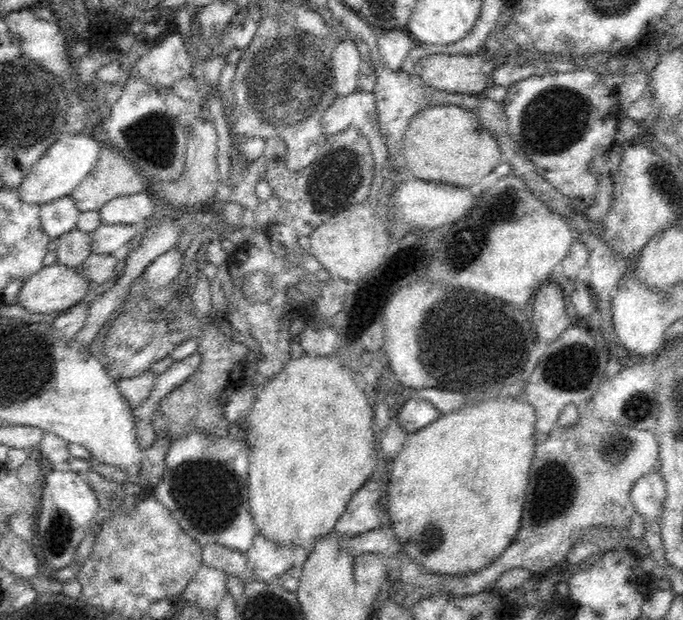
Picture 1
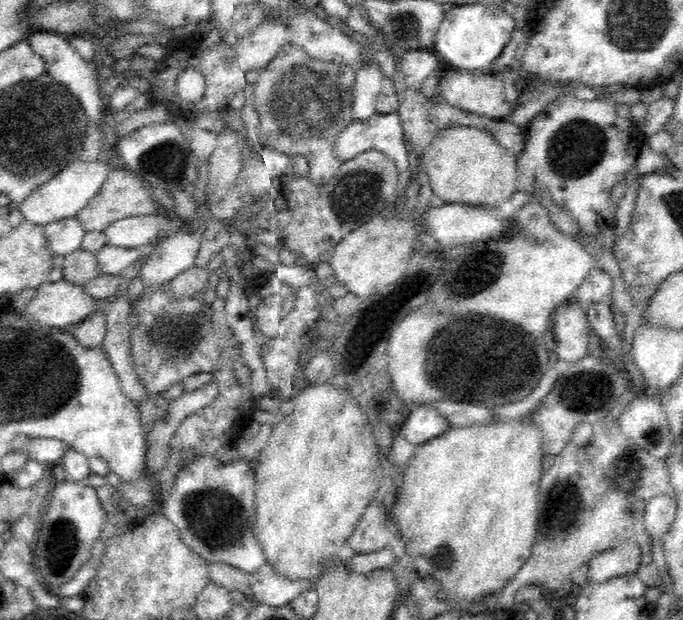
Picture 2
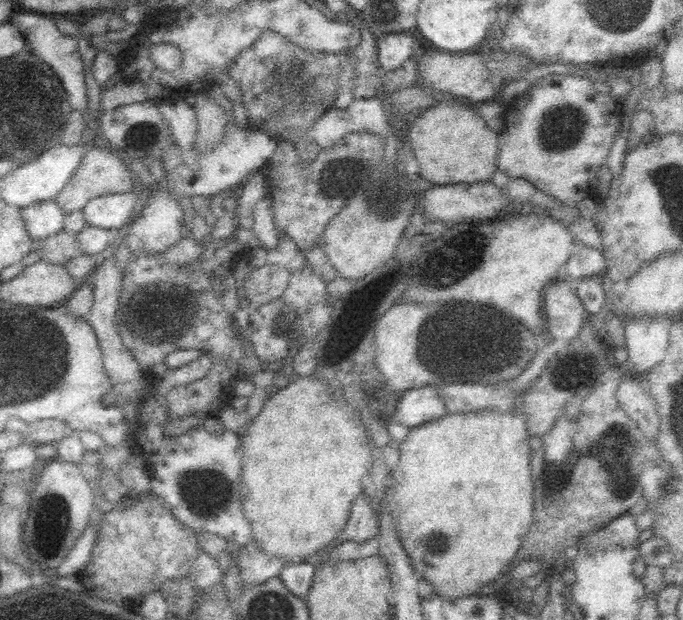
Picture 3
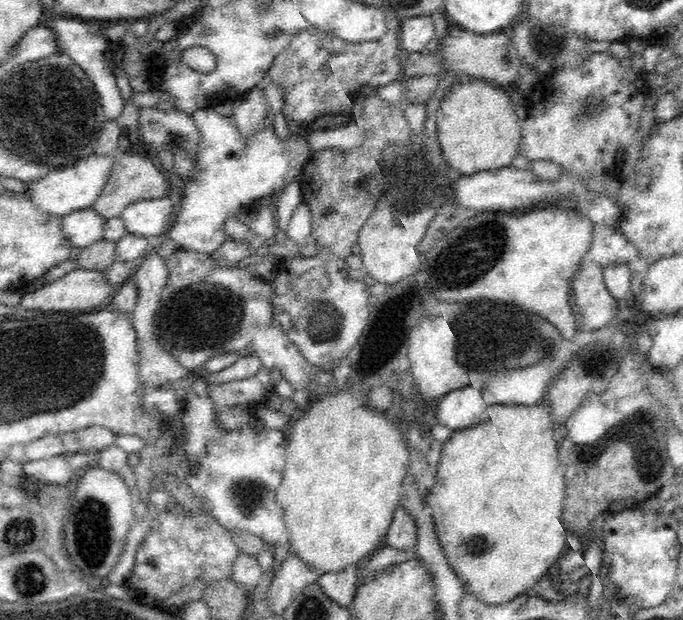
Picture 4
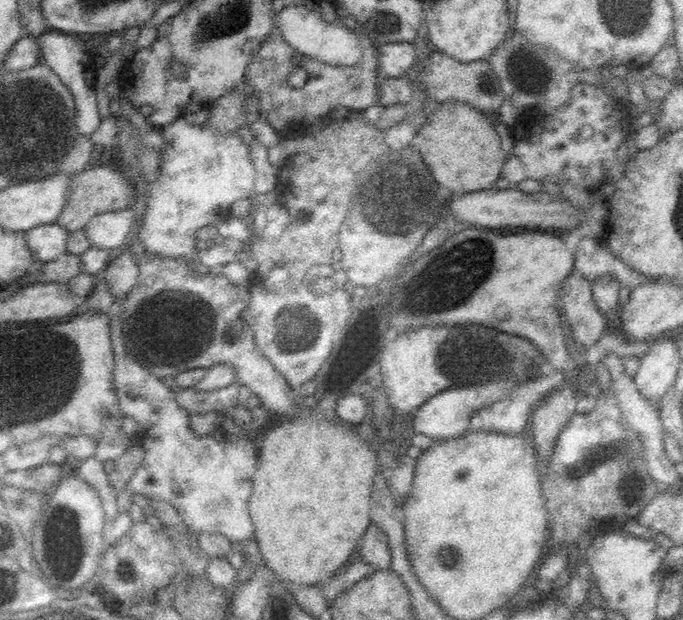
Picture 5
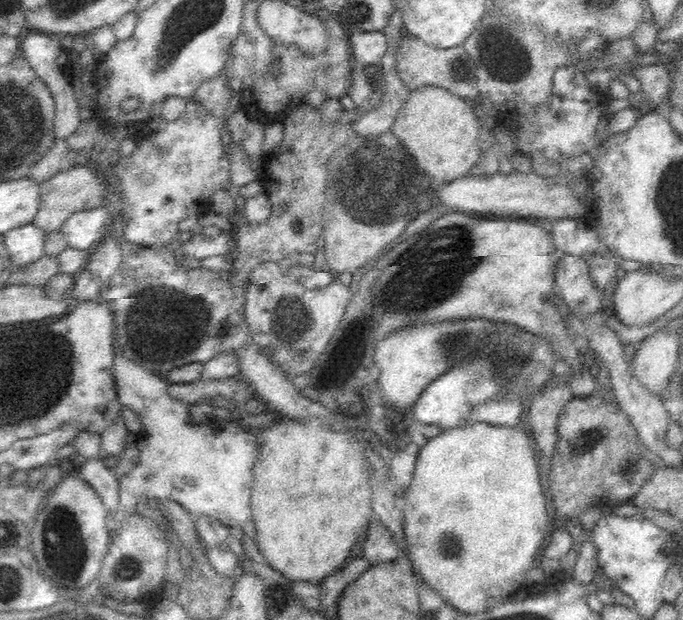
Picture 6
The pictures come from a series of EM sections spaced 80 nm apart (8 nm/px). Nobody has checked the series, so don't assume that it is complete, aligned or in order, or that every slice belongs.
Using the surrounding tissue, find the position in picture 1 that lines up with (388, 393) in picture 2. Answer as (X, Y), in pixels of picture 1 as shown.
(385, 380)

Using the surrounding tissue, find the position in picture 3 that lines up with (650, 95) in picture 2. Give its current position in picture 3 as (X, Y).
(632, 71)

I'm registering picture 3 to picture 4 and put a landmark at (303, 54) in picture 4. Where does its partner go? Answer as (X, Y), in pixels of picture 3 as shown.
(267, 51)

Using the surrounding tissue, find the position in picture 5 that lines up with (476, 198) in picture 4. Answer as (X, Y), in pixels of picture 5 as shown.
(463, 216)

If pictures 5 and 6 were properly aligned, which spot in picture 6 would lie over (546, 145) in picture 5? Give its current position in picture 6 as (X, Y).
(524, 129)

